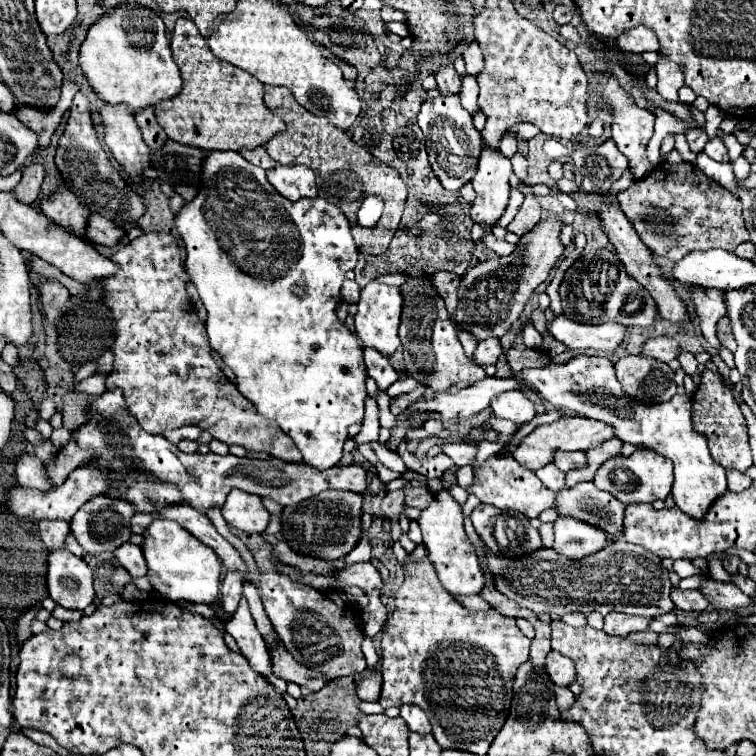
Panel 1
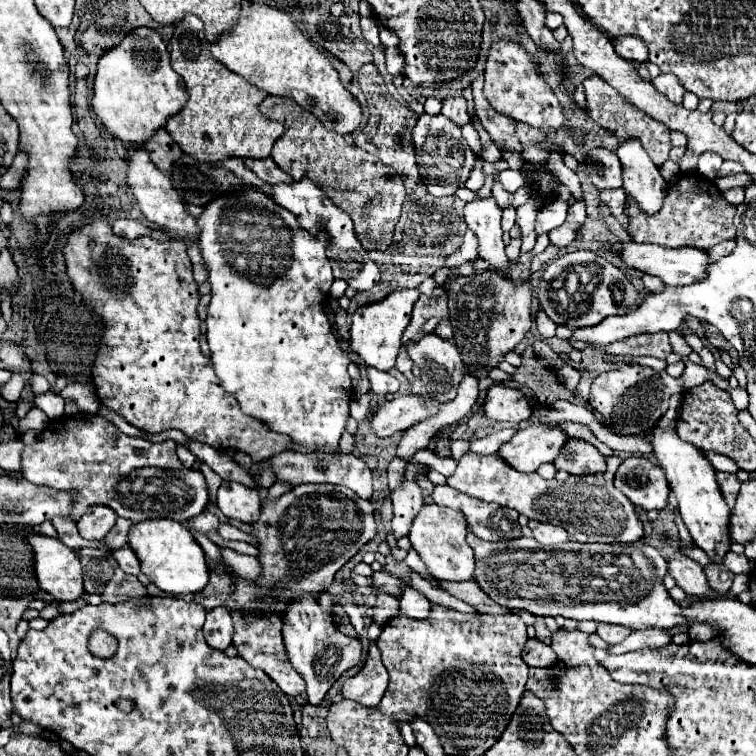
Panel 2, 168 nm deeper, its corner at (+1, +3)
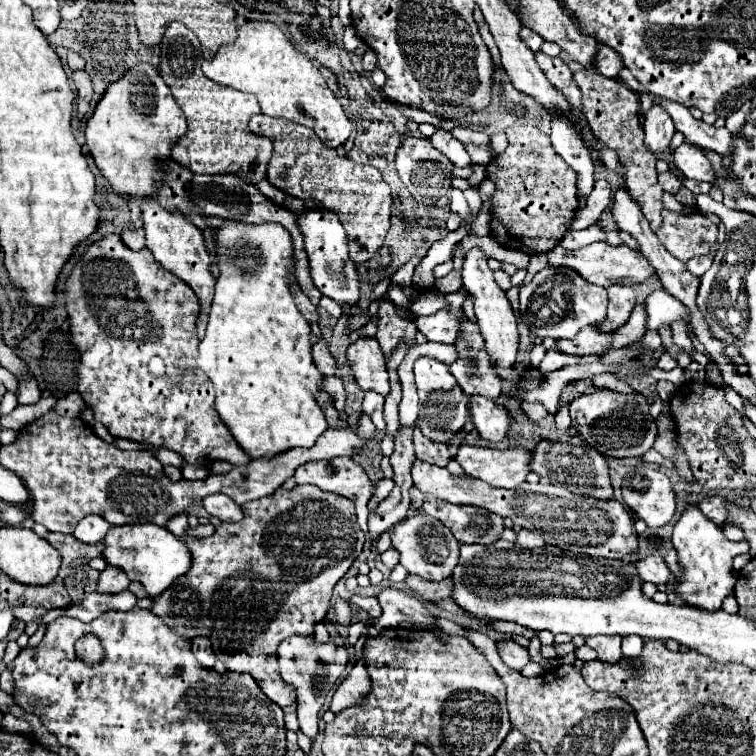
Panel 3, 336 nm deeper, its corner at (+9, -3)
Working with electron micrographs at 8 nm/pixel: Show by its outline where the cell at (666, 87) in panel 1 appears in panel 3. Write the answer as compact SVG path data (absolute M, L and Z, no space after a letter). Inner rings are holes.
M653 105L651 111L643 117L643 131L645 131L645 145L647 149L657 157L667 163L671 163L671 137L675 133L671 117L659 109L659 105Z

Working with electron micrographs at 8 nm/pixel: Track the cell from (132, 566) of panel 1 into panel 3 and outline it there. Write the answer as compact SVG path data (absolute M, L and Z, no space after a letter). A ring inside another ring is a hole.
M111 565L101 571L99 581L97 581L97 593L121 593L129 587L131 581L127 581L125 573L119 573L119 569L111 569Z

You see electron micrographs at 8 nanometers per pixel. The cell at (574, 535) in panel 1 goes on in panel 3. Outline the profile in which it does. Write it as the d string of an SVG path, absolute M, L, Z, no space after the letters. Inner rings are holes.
M521 529L517 533L515 543L519 547L523 547L523 549L535 549L535 547L543 547L545 545L545 541L543 541L543 537L539 533L533 533L533 531L527 531L527 529Z

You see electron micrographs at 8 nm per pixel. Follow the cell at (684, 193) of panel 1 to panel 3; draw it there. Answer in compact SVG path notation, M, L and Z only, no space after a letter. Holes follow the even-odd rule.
M663 211L663 225L657 233L665 249L679 261L707 255L717 241L717 225L703 215L679 215Z

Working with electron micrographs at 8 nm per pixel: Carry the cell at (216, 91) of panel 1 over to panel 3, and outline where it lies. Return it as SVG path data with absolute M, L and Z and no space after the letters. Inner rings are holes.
M171 23L167 27L161 41L159 73L187 117L187 133L177 145L173 145L175 163L193 173L241 175L241 179L251 185L267 177L267 163L273 151L271 139L255 137L247 129L251 115L261 113L257 97L237 89L225 89L203 77L199 39L185 25Z

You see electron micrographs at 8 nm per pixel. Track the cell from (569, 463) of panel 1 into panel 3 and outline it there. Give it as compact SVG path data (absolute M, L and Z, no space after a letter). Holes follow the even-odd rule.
M563 435L559 439L543 439L531 449L531 471L537 473L539 477L549 477L553 485L565 485L565 487L575 487L583 497L593 497L593 499L603 499L609 501L613 499L613 485L611 485L611 475L607 461L601 453L591 449L581 437L573 435Z

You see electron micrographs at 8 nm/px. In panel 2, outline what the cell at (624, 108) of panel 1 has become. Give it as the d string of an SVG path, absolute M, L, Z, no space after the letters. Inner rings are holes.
M633 137L619 143L617 155L623 165L625 193L631 195L639 207L643 207L643 211L659 211L667 183L661 177L659 167L651 161L647 151L643 151L641 141Z

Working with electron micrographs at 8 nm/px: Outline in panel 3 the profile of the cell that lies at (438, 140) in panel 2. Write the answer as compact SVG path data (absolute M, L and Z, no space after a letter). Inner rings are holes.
M405 137L399 151L397 151L397 171L401 181L405 183L405 187L409 189L409 193L421 201L421 203L433 203L437 197L429 199L429 195L433 193L441 193L447 195L451 189L451 171L453 165L449 163L449 159L439 153L429 139L417 139L417 137Z

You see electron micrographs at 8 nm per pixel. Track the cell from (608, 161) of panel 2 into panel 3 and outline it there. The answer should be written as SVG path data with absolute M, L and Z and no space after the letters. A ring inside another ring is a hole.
M595 181L595 187L593 187L591 195L587 197L587 205L585 205L585 209L581 209L581 211L575 213L571 229L579 231L579 229L585 229L585 227L597 223L599 217L601 217L601 213L607 209L609 201L611 201L609 183L607 181Z

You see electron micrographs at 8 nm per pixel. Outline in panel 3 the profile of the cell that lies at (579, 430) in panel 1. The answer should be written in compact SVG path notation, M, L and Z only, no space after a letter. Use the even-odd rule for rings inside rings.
M461 445L455 459L469 477L481 479L493 487L515 489L529 473L531 453L523 447L499 451Z

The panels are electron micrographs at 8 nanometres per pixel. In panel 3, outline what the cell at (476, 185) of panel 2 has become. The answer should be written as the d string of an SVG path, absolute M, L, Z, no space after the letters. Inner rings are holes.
M453 189L451 193L451 203L449 203L449 211L451 213L457 213L461 217L461 221L465 221L469 215L471 215L471 207L467 205L465 197L463 197L463 191L459 189Z

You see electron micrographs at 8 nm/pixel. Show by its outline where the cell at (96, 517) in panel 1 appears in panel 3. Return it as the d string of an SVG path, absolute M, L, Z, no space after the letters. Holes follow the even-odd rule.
M87 515L87 517L83 517L77 523L73 535L81 543L101 543L103 537L105 537L105 533L109 529L111 529L111 525L103 517L99 517L99 515Z

